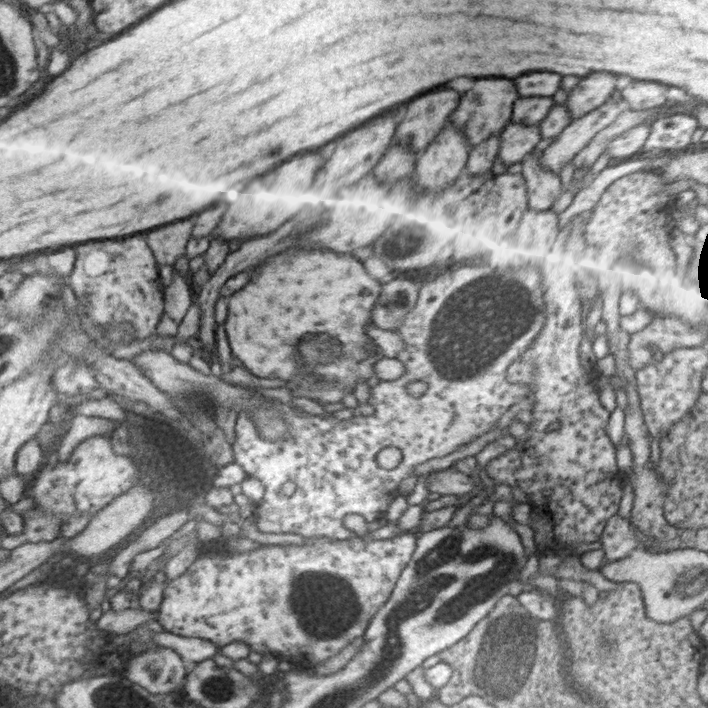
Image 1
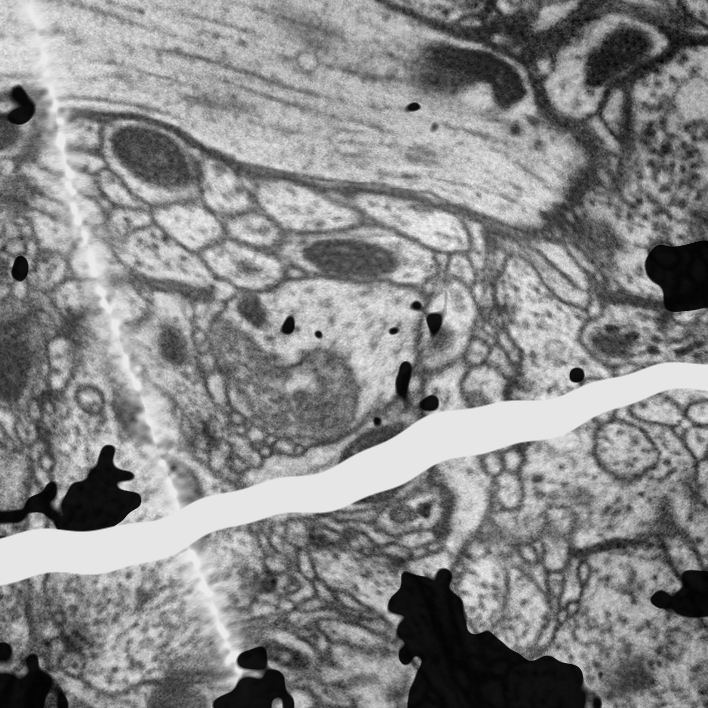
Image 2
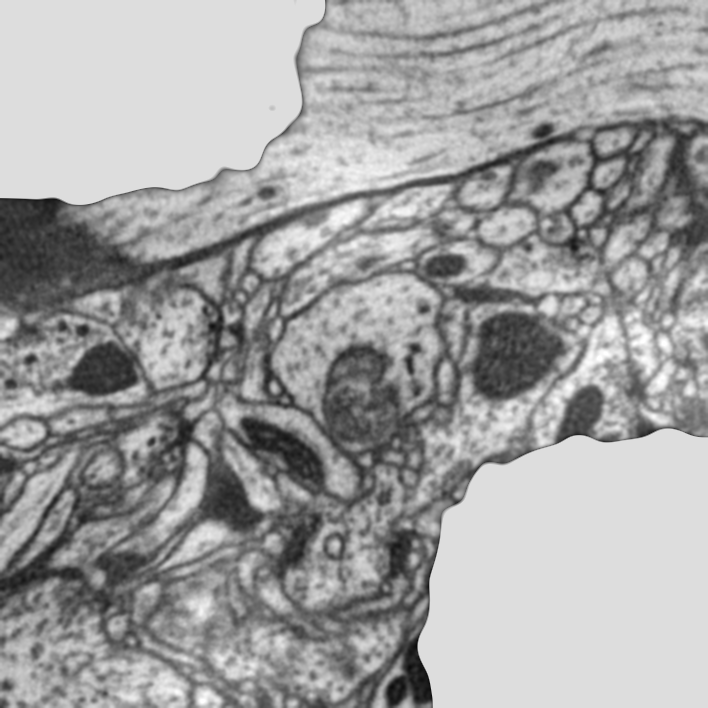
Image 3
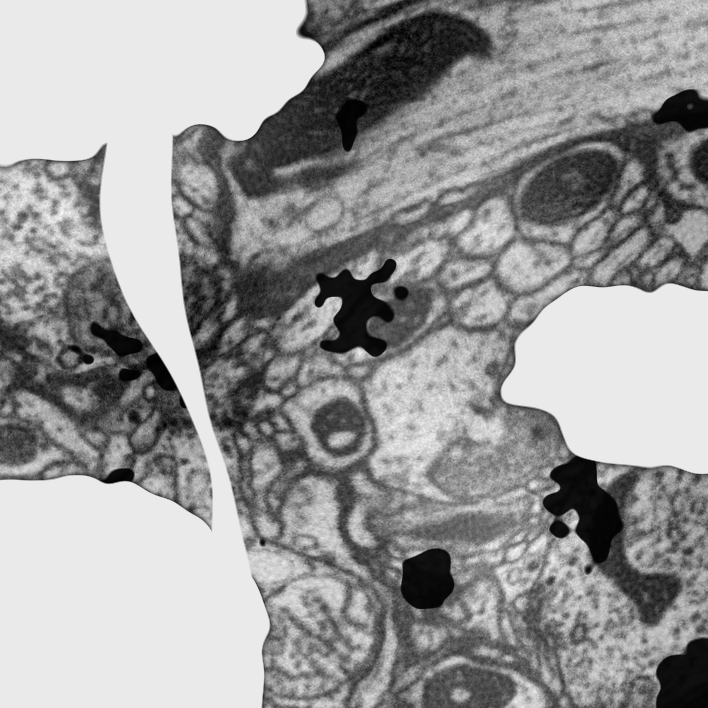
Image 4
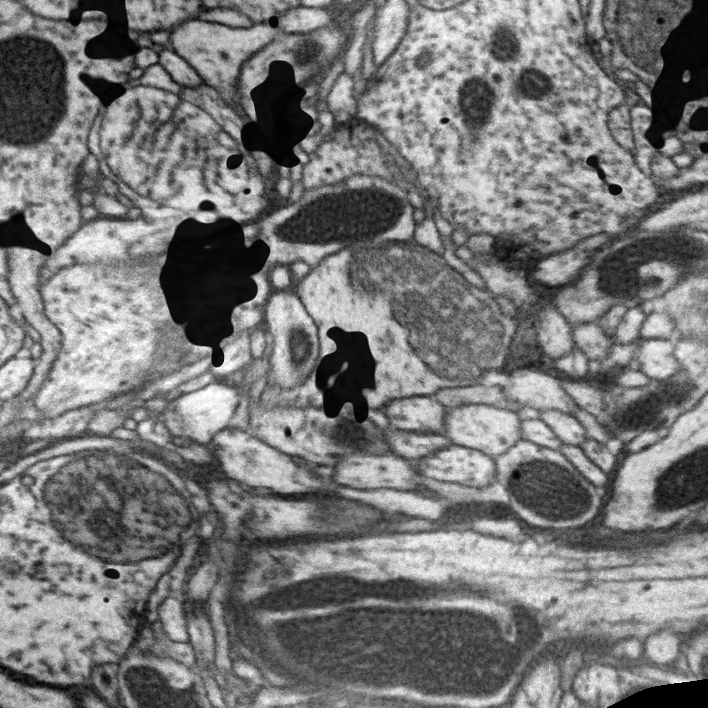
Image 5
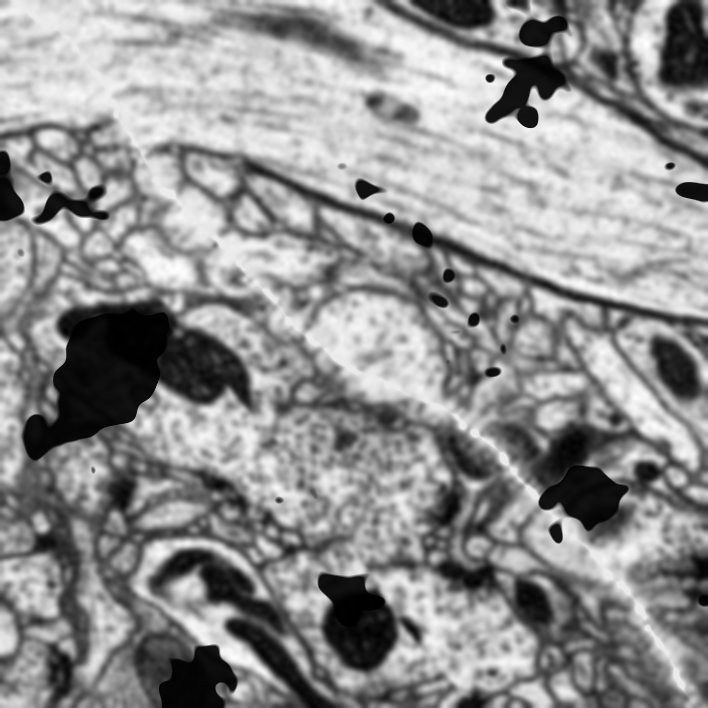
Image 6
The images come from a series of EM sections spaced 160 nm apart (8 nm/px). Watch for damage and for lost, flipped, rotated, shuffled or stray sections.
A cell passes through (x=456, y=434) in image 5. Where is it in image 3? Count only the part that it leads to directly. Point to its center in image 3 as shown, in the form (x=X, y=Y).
(x=511, y=223)

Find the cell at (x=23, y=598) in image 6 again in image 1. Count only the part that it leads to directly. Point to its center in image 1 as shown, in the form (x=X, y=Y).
(x=620, y=538)

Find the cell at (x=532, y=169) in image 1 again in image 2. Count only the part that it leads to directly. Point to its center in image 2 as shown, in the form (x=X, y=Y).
(x=53, y=234)

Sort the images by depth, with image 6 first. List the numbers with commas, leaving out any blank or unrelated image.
6, 1, 3, 2, 4, 5

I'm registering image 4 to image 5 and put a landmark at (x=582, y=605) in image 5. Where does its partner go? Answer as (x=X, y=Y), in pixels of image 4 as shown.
(x=565, y=59)

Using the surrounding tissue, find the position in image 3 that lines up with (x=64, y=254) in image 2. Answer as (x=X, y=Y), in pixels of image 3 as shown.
(x=622, y=315)

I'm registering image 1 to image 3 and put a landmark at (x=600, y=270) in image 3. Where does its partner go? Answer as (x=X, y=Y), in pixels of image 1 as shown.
(x=524, y=213)

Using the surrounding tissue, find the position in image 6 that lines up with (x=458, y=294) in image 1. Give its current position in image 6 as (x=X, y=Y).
(x=212, y=335)

